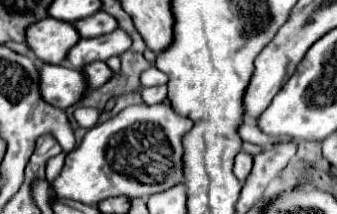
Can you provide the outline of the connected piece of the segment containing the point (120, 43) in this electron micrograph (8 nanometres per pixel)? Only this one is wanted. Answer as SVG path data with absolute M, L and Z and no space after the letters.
M122 28L104 34L102 38L80 38L80 42L68 54L68 66L74 70L84 70L90 62L108 60L112 56L124 54L132 46L132 38Z

